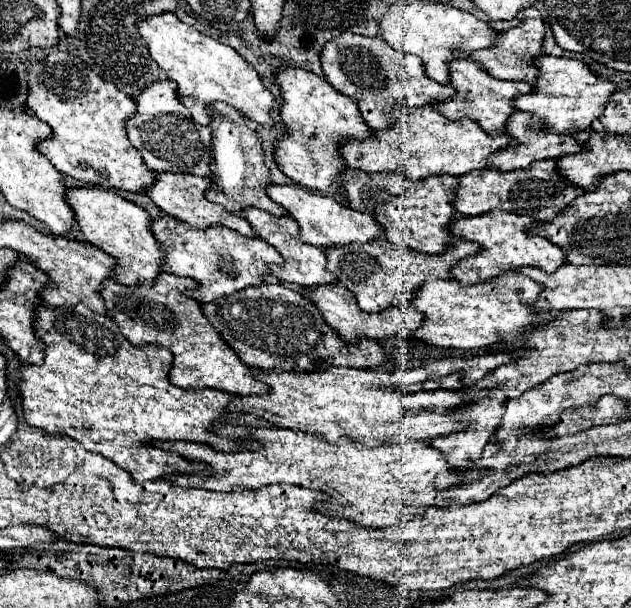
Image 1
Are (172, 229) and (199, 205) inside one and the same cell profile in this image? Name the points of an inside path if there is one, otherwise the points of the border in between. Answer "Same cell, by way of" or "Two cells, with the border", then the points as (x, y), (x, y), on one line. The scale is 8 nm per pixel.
Two cells, with the border (167, 215), (188, 224), (195, 230), (203, 231), (208, 230), (209, 226), (224, 226), (247, 238), (258, 237)

